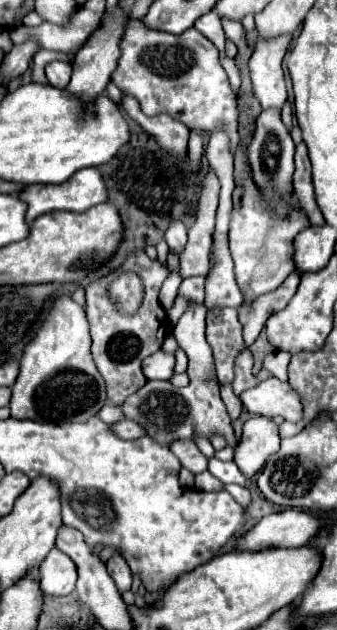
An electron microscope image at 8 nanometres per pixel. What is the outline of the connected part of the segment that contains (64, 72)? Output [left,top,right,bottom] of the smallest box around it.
[46,60,72,88]

